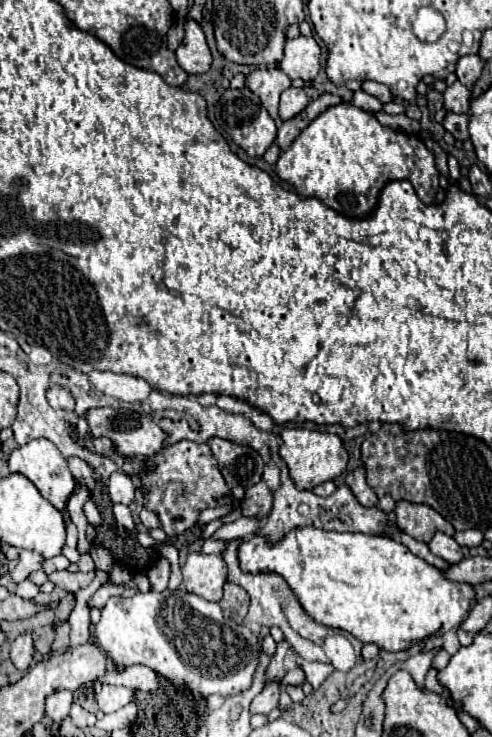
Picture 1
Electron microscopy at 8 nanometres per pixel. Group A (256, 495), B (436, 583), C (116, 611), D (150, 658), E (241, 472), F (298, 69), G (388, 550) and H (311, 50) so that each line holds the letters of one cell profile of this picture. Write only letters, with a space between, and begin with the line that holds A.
A
B G
C D
E
F H

